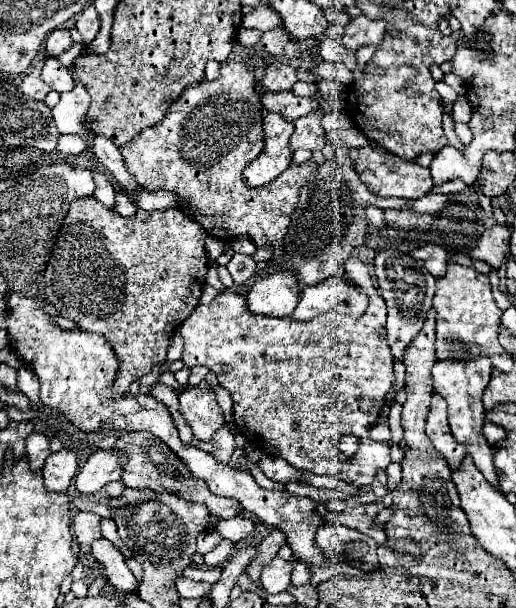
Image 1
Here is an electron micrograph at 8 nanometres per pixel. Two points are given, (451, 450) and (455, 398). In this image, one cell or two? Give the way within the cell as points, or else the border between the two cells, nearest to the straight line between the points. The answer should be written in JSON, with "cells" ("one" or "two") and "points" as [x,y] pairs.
{"cells":"two","points":[[433,391],[440,394],[446,401],[447,421],[450,430],[454,438],[467,450],[467,453]]}

